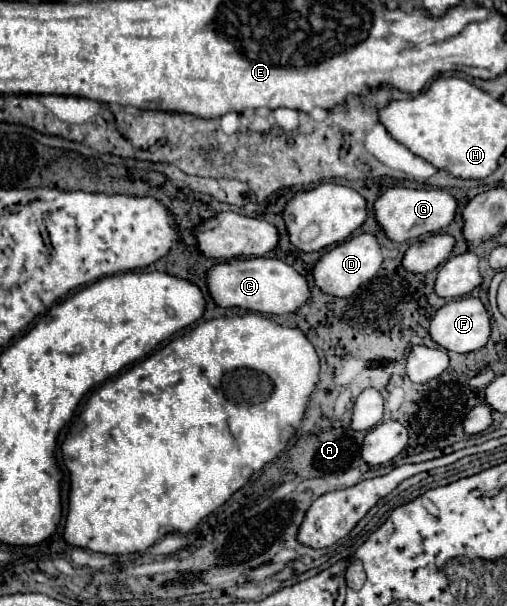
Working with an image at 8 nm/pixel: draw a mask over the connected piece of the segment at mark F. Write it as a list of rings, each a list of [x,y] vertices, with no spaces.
[[[473,297],[453,299],[453,301],[445,303],[441,309],[437,309],[437,313],[431,319],[431,327],[429,327],[431,339],[439,347],[443,347],[447,351],[455,351],[455,353],[471,353],[471,351],[483,347],[489,339],[489,333],[491,333],[489,313],[487,313],[485,305]]]

